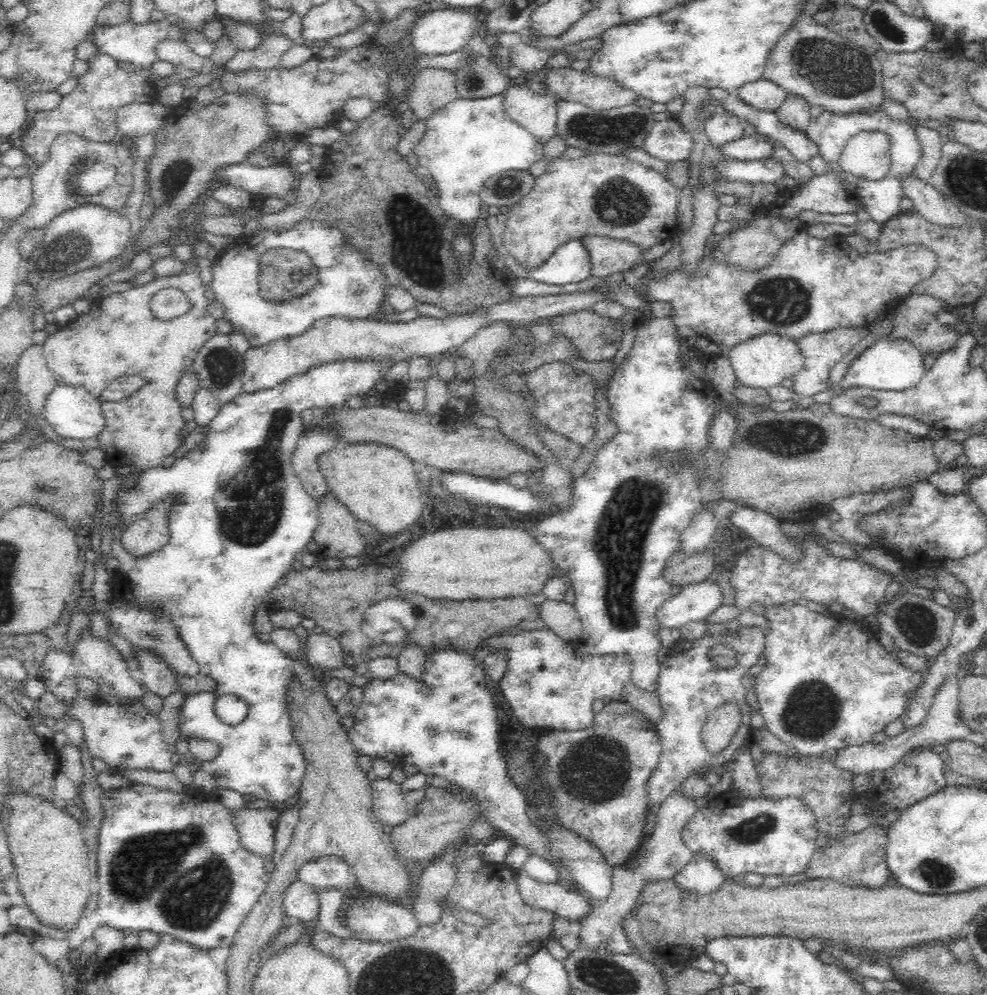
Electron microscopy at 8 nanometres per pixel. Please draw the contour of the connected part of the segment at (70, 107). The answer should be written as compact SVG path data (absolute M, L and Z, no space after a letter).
M97 51L88 60L89 70L79 76L76 88L62 98L62 102L49 111L36 111L31 114L29 125L18 135L16 142L26 152L31 164L40 164L48 158L50 145L63 132L74 132L96 142L110 142L119 139L118 125L115 121L115 110L123 104L140 101L150 102L156 98L155 86L151 72L144 66L134 70L120 68L116 57Z

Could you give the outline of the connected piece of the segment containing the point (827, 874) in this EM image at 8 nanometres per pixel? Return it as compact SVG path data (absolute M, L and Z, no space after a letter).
M869 827L856 834L841 835L832 846L828 844L814 849L808 861L804 876L808 879L832 879L846 886L860 886L870 889L886 888L896 883L885 859L886 831Z

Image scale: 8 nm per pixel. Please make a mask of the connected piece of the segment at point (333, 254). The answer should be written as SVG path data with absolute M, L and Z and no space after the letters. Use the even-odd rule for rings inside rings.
M304 218L304 220L300 219L299 221L296 221L291 227L280 229L277 231L272 231L270 229L259 229L256 230L256 232L252 232L252 234L248 235L240 235L237 238L235 238L234 246L231 245L224 250L222 250L221 254L218 254L215 258L213 258L212 261L212 282L208 285L208 288L212 291L212 294L214 294L214 299L218 303L222 303L222 306L224 306L224 316L226 317L225 320L228 320L230 323L232 323L233 330L241 332L246 338L248 338L249 343L251 344L251 347L258 347L263 346L264 343L272 342L274 340L279 340L282 338L288 338L292 336L298 336L302 334L306 329L310 328L314 324L314 322L317 322L318 320L321 320L322 318L344 318L348 321L354 321L354 320L370 320L370 321L378 321L382 320L386 314L384 314L384 302L389 301L390 306L390 300L388 299L388 286L391 286L388 283L388 278L386 274L381 270L380 265L378 263L368 259L358 247L355 247L348 241L348 237L346 237L346 233L342 233L342 231L338 230L338 227L334 227L332 225L328 225L326 221L322 221L322 219L314 219L310 220L309 218ZM273 248L290 248L292 250L300 250L304 251L312 261L312 264L316 266L316 269L318 270L318 282L308 292L308 294L302 294L302 296L298 298L292 298L290 300L286 300L283 302L268 302L262 296L260 296L260 292L258 289L258 261L259 256L261 254L264 254L267 250L273 249Z

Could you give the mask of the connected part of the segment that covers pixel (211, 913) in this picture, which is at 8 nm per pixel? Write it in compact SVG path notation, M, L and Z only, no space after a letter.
M128 782L122 788L103 790L100 800L105 818L98 834L100 844L96 851L99 880L97 907L80 915L73 927L64 929L40 922L28 905L18 902L8 908L12 923L30 934L67 940L71 950L77 950L101 926L134 933L150 930L160 935L169 934L204 950L229 946L244 915L258 902L258 896L270 876L263 858L242 845L241 830L235 824L237 816L232 810L201 789L170 791L134 782Z

